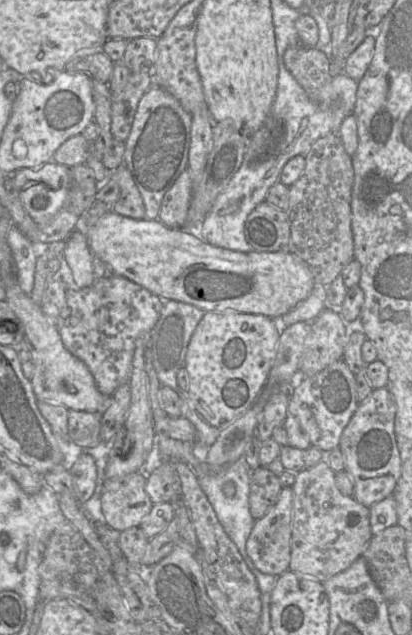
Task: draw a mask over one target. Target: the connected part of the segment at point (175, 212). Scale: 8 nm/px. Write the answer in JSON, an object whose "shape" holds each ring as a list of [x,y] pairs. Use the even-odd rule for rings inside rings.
{"shape":[[[187,169],[163,196],[157,220],[171,228],[185,229],[191,197],[192,181]]]}

